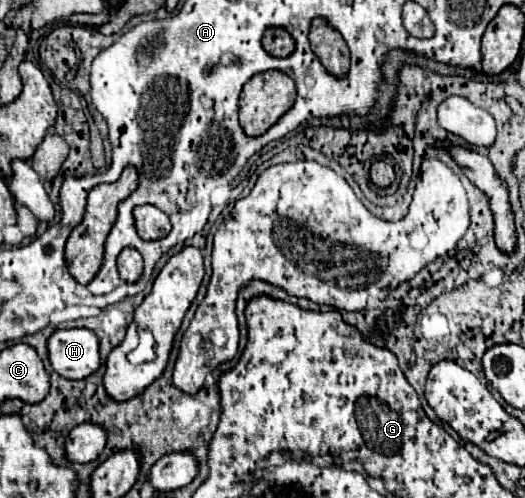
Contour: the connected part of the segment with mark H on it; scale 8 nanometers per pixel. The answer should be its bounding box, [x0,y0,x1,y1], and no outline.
[47,330,99,380]

